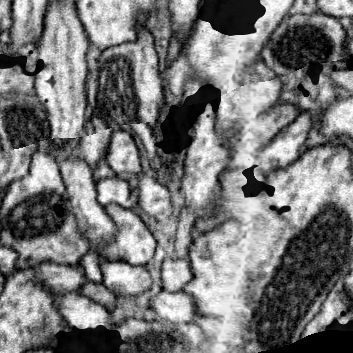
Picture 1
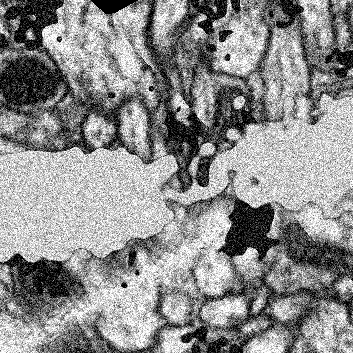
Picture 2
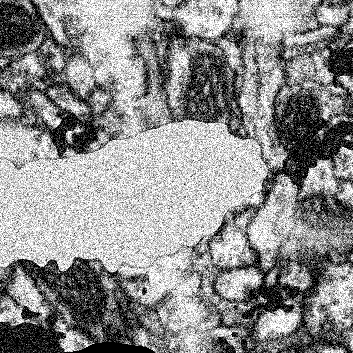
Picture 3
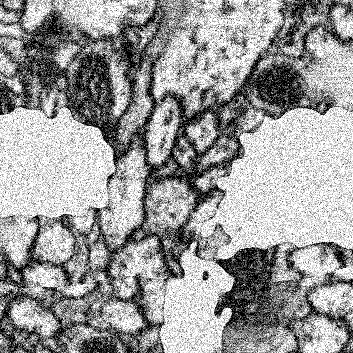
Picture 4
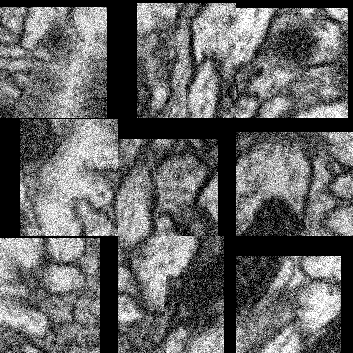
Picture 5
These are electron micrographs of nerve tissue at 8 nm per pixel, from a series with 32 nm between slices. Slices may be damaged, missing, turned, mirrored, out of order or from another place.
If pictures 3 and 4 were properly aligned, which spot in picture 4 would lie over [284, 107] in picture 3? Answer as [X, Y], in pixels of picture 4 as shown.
[12, 98]

